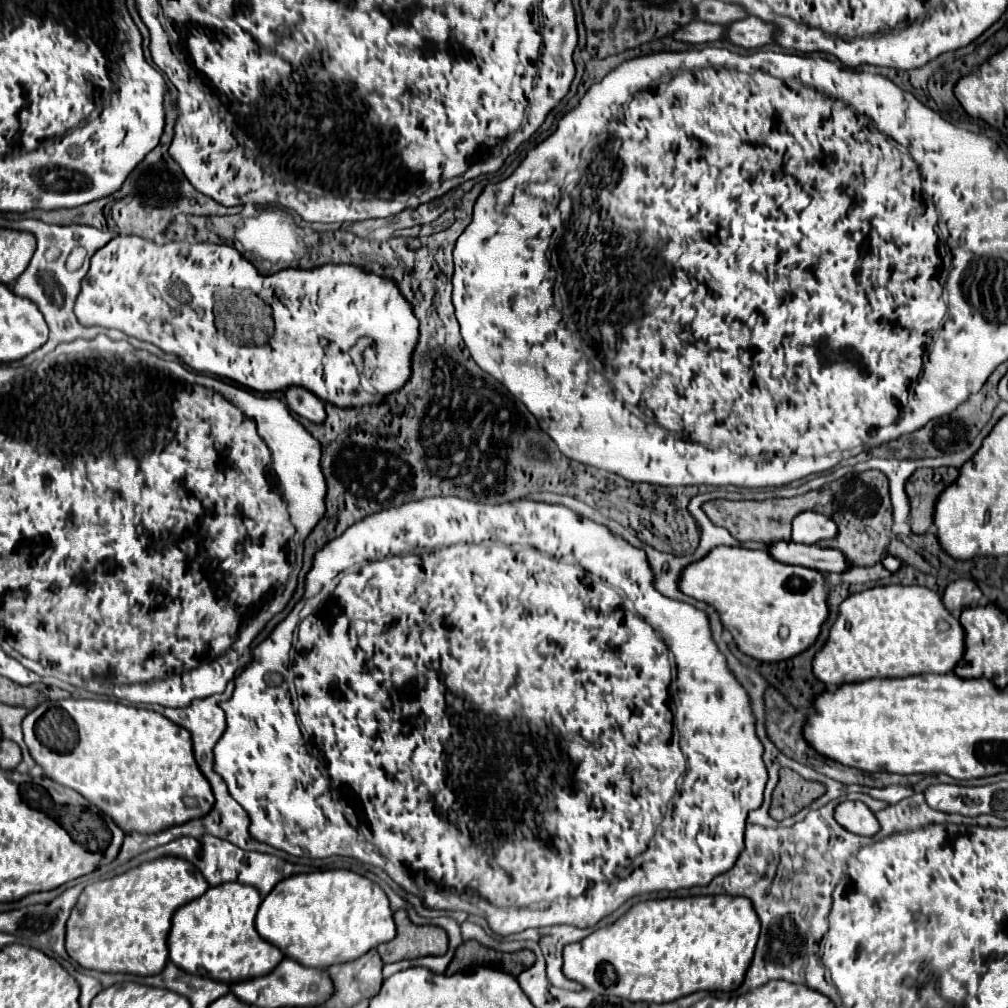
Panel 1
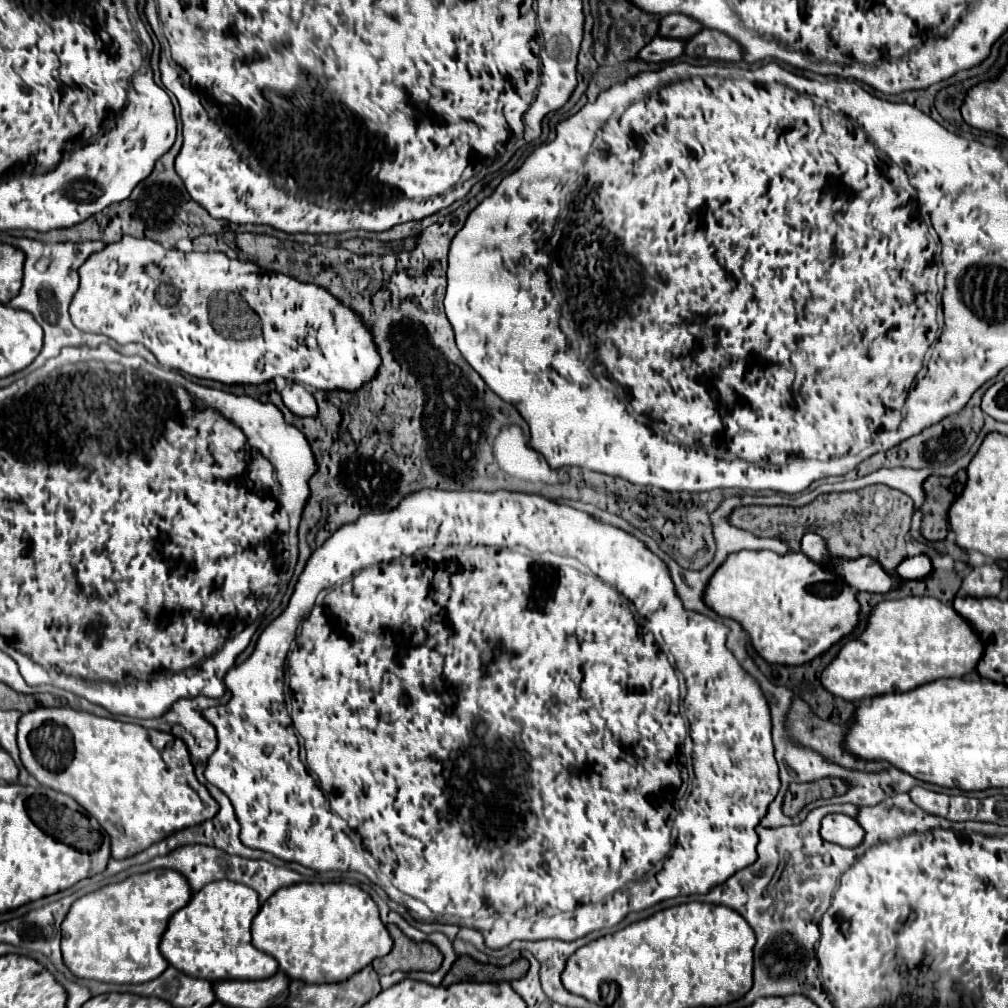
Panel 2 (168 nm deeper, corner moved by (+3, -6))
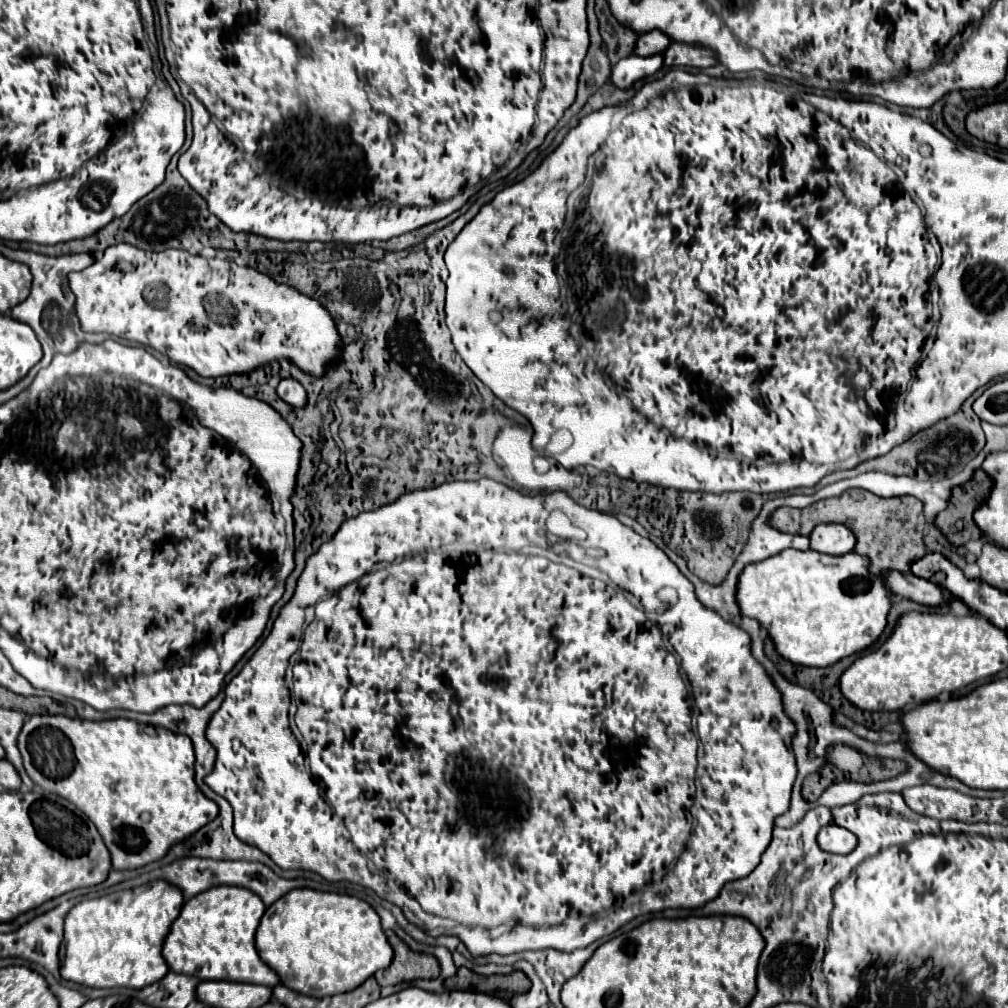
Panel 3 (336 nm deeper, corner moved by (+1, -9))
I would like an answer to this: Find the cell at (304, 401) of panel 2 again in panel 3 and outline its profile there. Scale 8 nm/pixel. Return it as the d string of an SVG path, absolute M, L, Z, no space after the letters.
M282 379L278 383L276 391L278 391L280 399L292 407L306 407L306 403L308 403L308 395L306 395L304 387L294 379Z

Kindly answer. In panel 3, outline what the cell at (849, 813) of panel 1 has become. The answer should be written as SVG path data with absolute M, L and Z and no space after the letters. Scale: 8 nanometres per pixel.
M830 823L826 827L820 829L818 833L818 845L828 851L828 853L838 853L838 855L846 855L846 853L852 853L858 845L858 839L852 831L836 825L836 823Z

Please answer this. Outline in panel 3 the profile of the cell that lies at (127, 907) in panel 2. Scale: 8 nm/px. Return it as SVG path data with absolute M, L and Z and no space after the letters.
M164 879L128 891L80 901L66 915L64 957L60 975L66 981L90 987L142 989L160 981L170 969L162 957L162 943L180 915L184 895Z

